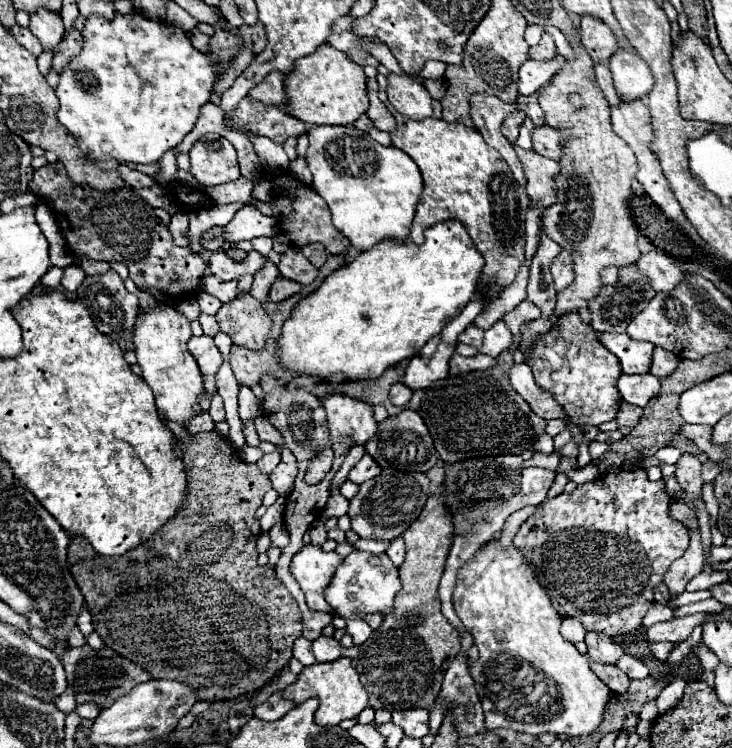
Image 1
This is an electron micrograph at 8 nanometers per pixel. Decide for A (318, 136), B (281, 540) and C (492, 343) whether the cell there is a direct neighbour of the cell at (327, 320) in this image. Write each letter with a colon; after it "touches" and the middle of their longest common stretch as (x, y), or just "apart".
A: touches (384, 239)
B: apart
C: apart

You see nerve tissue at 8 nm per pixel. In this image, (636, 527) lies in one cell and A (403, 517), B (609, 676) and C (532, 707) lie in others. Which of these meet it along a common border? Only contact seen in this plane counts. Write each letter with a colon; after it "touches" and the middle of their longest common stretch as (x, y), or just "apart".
A: apart
B: apart
C: touches (539, 580)

